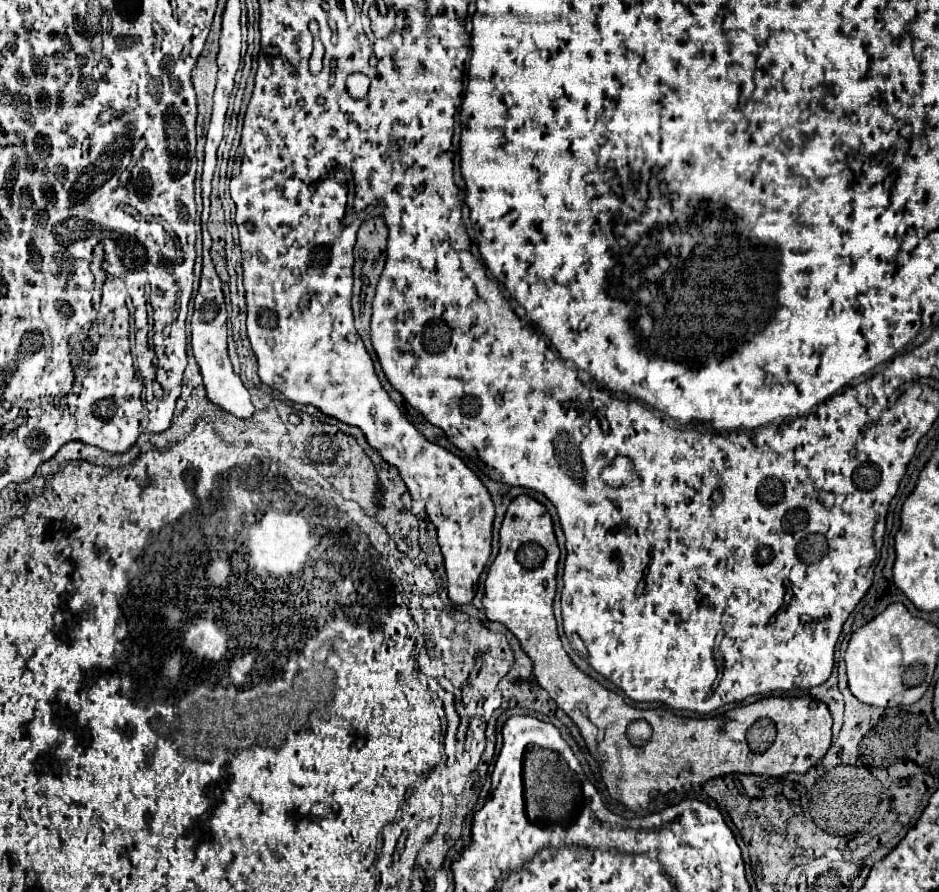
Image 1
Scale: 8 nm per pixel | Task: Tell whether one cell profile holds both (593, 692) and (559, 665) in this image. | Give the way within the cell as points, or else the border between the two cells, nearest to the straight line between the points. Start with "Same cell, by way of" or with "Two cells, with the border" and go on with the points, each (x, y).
Same cell, by way of (573, 694)

